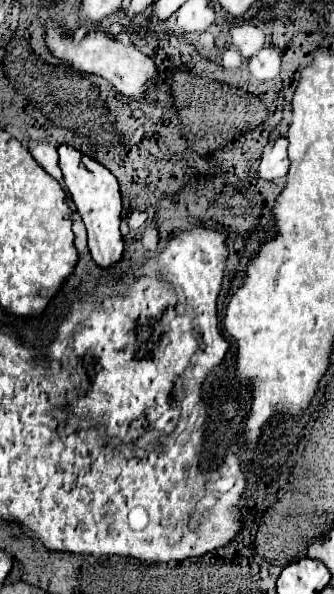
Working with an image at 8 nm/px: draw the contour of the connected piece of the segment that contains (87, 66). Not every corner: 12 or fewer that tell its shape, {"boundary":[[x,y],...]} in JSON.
{"boundary":[[47,24],[53,56],[145,100],[159,70],[135,46],[91,32],[75,46]]}

